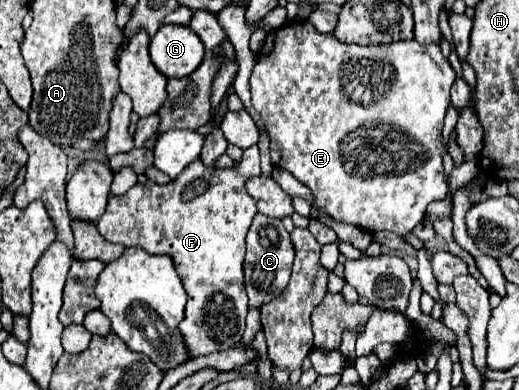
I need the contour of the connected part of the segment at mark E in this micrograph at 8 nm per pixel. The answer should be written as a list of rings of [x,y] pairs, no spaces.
[[[309,20],[303,22],[287,22],[281,28],[269,30],[263,42],[261,52],[257,54],[257,64],[251,74],[251,102],[253,108],[261,114],[265,128],[271,138],[271,160],[275,166],[289,170],[299,182],[311,188],[315,194],[317,208],[323,208],[329,216],[339,222],[359,226],[367,232],[377,230],[391,230],[395,234],[409,234],[415,224],[425,218],[425,208],[433,200],[441,200],[447,194],[447,182],[443,176],[443,144],[441,144],[441,128],[443,116],[449,106],[449,90],[455,80],[455,70],[451,64],[441,56],[441,50],[435,44],[421,46],[415,40],[407,42],[391,42],[381,46],[359,46],[359,44],[343,44],[333,34],[315,32]]]

